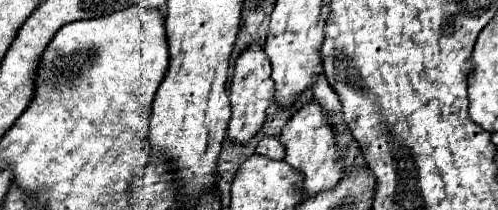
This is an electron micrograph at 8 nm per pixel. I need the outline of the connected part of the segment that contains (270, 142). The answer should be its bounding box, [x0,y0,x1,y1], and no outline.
[255,137,285,159]

